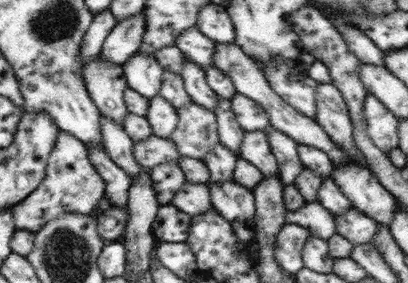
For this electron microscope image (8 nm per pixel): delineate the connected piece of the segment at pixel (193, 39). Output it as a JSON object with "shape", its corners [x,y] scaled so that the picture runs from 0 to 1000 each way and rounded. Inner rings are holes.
{"shape":[[[466,95],[463,106],[446,110],[429,163],[451,187],[458,212],[485,223],[500,251],[529,240],[525,237],[525,194],[532,187],[532,148],[512,138],[483,95]]]}

